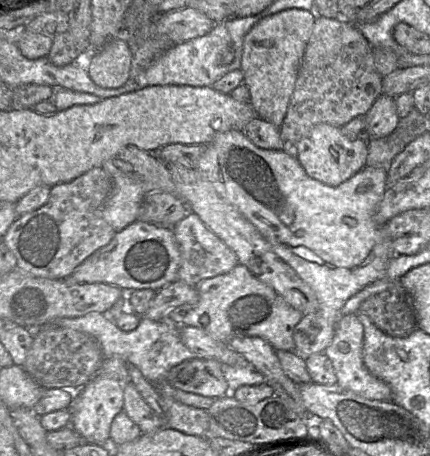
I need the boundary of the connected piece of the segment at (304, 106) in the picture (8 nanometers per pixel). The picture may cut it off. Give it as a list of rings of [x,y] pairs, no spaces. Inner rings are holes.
[[[317,16],[279,128],[284,143],[297,144],[317,124],[341,128],[353,118],[365,116],[382,94],[382,80],[375,66],[373,47],[355,24]]]

